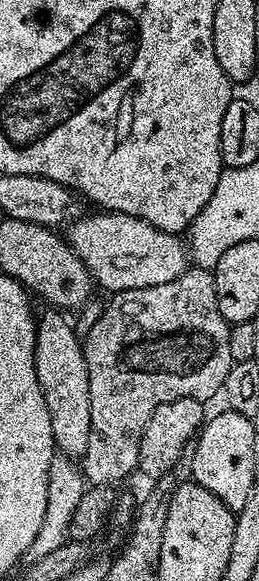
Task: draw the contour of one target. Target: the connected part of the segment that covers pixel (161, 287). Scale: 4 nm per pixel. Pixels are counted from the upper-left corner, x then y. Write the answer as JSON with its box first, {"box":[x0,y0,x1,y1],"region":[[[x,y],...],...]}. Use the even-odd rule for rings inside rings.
{"box":[81,267,234,486],"region":[[[190,267],[183,275],[171,279],[171,283],[159,283],[155,287],[143,287],[142,289],[132,289],[122,293],[112,294],[108,298],[107,304],[102,308],[99,315],[99,323],[91,327],[91,335],[83,339],[85,347],[85,358],[87,359],[87,375],[91,383],[91,436],[88,440],[87,451],[81,458],[82,473],[86,482],[90,486],[118,486],[131,471],[137,469],[139,447],[141,446],[141,436],[151,419],[151,415],[160,405],[168,401],[174,401],[180,397],[190,397],[202,403],[208,402],[208,397],[213,397],[222,392],[227,371],[231,371],[234,361],[231,359],[231,335],[229,334],[230,324],[223,319],[219,311],[217,302],[217,292],[210,270],[200,267]]]}

